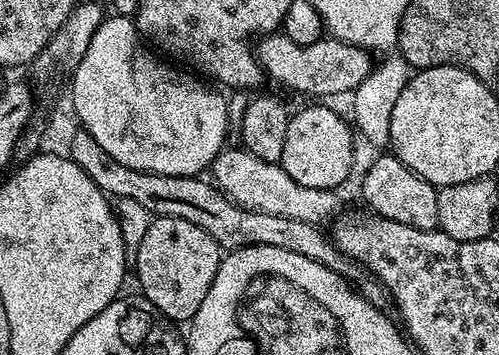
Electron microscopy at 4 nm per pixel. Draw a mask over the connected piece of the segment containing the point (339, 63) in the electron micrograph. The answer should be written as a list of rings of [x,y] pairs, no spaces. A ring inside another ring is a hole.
[[[284,32],[267,33],[256,42],[255,52],[266,78],[271,77],[283,88],[309,97],[305,99],[329,99],[325,97],[337,97],[340,93],[352,94],[359,83],[367,79],[375,64],[369,50],[343,43],[337,37],[328,35],[322,35],[315,43],[300,45],[291,43]]]

